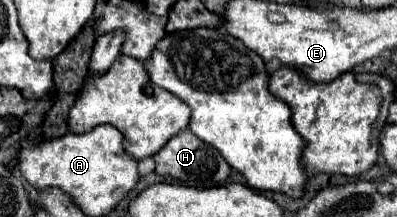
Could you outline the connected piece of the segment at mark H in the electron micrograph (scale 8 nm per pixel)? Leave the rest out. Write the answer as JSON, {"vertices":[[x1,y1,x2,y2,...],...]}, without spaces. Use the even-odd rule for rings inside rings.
{"vertices":[[184,130,176,134,172,140,168,140,166,146,154,156,154,160,156,160,156,174,192,182,194,186,220,186,232,172,230,164,220,156,220,152,210,144,202,142,200,138,192,136,190,130]]}

